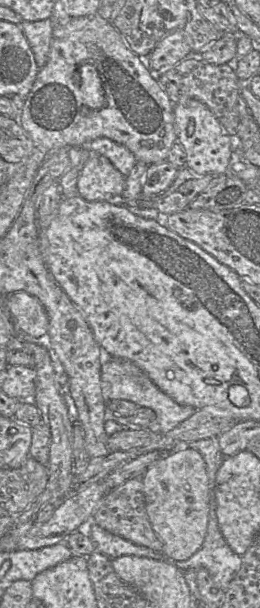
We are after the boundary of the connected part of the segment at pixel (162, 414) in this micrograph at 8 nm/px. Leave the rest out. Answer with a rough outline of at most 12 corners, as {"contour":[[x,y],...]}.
{"contour":[[104,356],[106,404],[129,400],[151,408],[147,426],[105,421],[107,435],[123,429],[166,433],[196,410],[160,390],[135,363]]}

